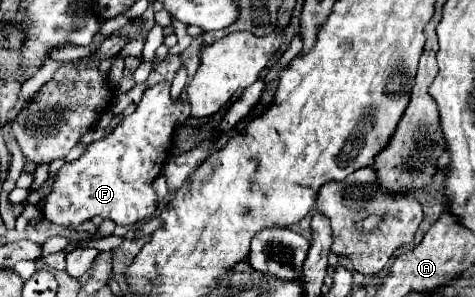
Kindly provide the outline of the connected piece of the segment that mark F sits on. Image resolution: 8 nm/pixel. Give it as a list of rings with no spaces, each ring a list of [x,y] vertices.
[[[157,84],[153,88],[147,88],[143,94],[143,100],[139,102],[137,110],[131,116],[125,116],[105,138],[89,144],[79,160],[75,160],[73,164],[63,164],[63,168],[55,176],[53,190],[47,196],[47,204],[45,204],[45,218],[49,222],[65,228],[77,228],[87,220],[101,216],[105,220],[113,220],[117,226],[131,226],[137,220],[143,220],[155,214],[159,196],[153,190],[153,180],[161,174],[169,158],[175,126],[183,110],[181,100],[177,102],[171,100],[169,88],[171,84]]]

